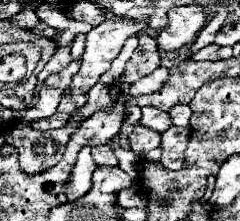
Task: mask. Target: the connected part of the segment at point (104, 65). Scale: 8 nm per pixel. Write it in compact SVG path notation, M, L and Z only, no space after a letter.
M128 18L106 20L106 22L98 24L98 26L94 26L94 28L90 30L90 34L86 34L86 50L84 50L84 54L82 54L82 58L80 58L80 70L74 74L72 84L70 84L70 88L66 90L66 94L64 94L64 98L62 98L60 106L58 106L58 110L60 110L60 112L66 112L66 114L72 114L74 110L82 108L82 106L88 102L88 90L100 80L100 76L102 76L106 70L110 70L112 60L120 54L120 50L122 50L122 46L124 46L126 38L130 38L130 36L134 36L134 34L140 34L144 28L148 28L146 22L128 20Z

